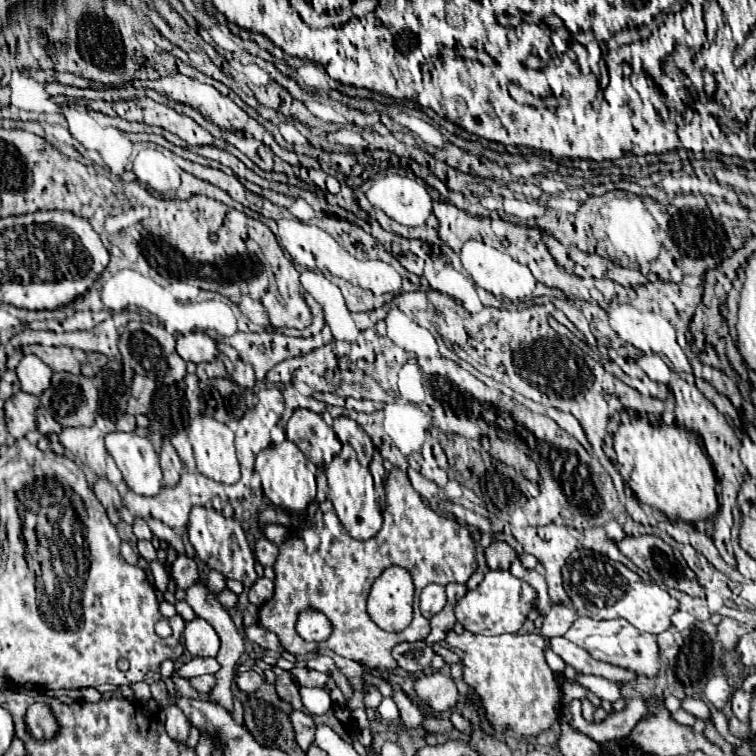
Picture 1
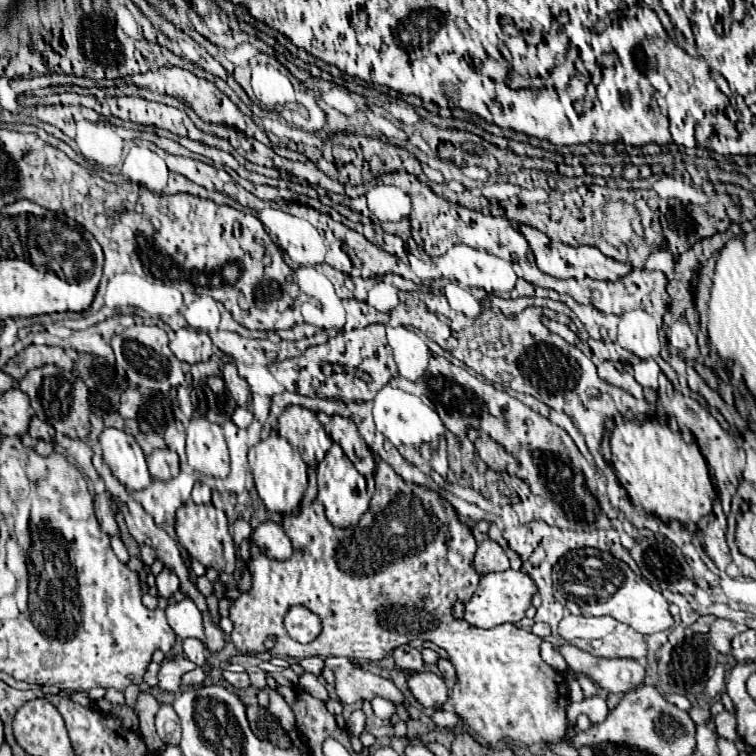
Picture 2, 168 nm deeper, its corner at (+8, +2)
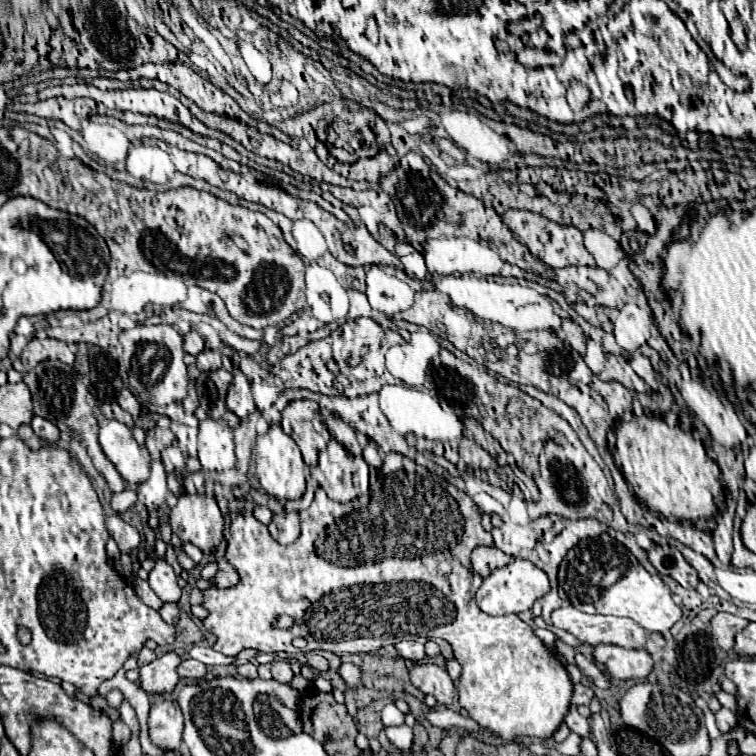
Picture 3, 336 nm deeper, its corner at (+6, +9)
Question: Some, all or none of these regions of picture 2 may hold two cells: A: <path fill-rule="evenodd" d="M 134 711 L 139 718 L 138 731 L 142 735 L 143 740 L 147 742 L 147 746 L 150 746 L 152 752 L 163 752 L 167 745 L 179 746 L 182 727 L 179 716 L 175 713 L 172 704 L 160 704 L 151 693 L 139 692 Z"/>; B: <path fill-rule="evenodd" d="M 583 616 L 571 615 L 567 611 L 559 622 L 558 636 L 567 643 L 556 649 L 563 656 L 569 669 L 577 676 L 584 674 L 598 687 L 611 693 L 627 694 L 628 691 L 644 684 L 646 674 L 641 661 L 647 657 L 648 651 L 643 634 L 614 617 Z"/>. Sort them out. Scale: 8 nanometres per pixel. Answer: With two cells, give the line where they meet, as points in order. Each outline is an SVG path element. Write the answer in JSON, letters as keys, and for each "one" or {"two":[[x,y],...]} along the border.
{"A":{"two":[[160,704],[153,719],[155,732],[165,746]]},"B":{"two":[[567,643],[574,644],[595,656],[602,656],[604,658],[623,657],[640,662]]}}

